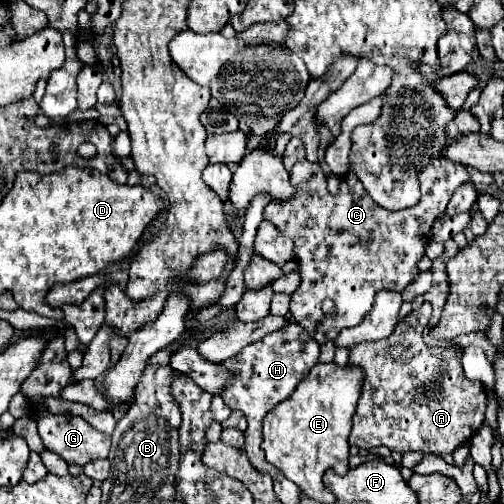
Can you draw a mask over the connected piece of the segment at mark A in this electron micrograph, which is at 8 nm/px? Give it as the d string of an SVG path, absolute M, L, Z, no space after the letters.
M403 318L396 324L395 330L390 337L385 340L379 340L379 342L361 342L359 346L353 346L351 348L351 356L349 356L349 364L351 366L361 366L365 370L365 380L363 380L363 392L361 392L361 398L357 402L357 412L353 414L353 430L351 430L351 436L349 436L349 444L355 444L363 450L371 450L375 446L387 446L395 452L427 452L427 454L435 454L435 456L445 456L445 454L453 454L461 444L465 444L483 424L483 418L485 418L485 406L487 406L487 394L485 394L485 388L479 380L469 380L465 374L463 374L463 368L461 368L461 354L463 354L463 348L457 346L457 352L443 352L443 348L437 348L437 346L427 346L423 342L423 326L417 324L417 320L413 318Z

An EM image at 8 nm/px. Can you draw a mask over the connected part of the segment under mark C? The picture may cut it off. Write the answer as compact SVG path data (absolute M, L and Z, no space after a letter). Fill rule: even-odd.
M437 158L423 166L419 170L419 186L421 186L421 202L419 206L411 206L407 210L387 210L373 202L373 198L367 194L363 184L355 178L355 172L349 170L339 180L339 192L333 196L327 190L327 180L319 164L313 162L299 162L291 170L291 186L295 186L295 198L291 202L269 202L263 210L263 218L275 224L285 236L297 234L293 238L293 258L299 264L301 284L291 296L291 314L293 320L303 326L311 338L315 338L319 344L325 344L329 340L335 340L339 336L339 330L357 326L363 320L363 314L367 314L373 306L373 298L379 290L403 290L415 276L417 276L417 262L425 254L425 246L429 240L431 224L445 214L447 204L451 200L451 194L457 186L469 180L469 172L451 160ZM325 298L331 298L335 302L335 314L325 316L321 312L321 304Z

